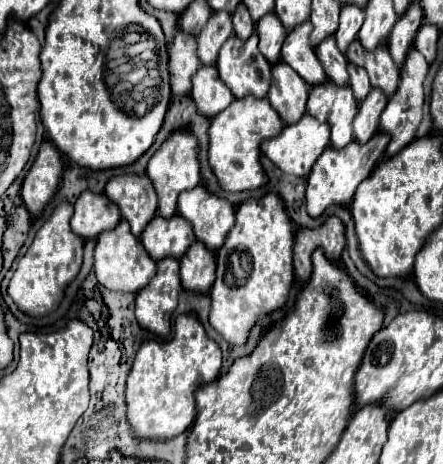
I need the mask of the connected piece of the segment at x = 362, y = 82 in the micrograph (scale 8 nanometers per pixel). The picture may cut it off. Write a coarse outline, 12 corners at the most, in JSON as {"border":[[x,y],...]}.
{"border":[[348,63],[350,87],[358,103],[372,89],[366,69]]}

